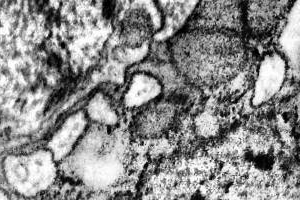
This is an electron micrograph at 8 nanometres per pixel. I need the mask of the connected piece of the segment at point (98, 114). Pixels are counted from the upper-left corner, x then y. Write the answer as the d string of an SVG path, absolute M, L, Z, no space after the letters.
M102 90L94 92L88 102L84 104L84 112L90 122L98 122L104 126L116 126L118 124L118 114L112 104L112 98L106 96Z

